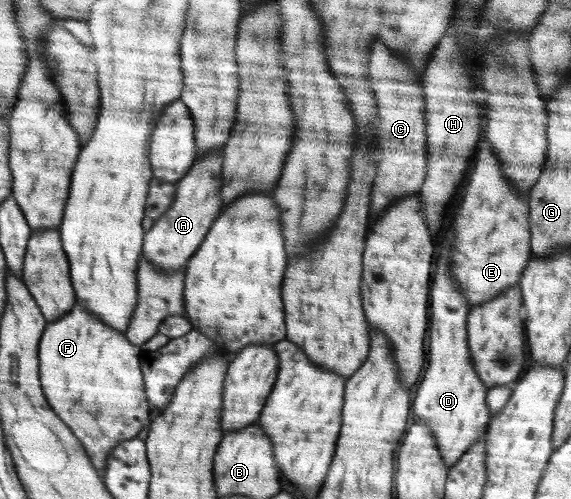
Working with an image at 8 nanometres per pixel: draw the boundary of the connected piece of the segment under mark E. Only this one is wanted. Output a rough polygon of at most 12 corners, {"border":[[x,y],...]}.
{"border":[[483,141],[453,217],[469,306],[519,284],[530,194]]}

